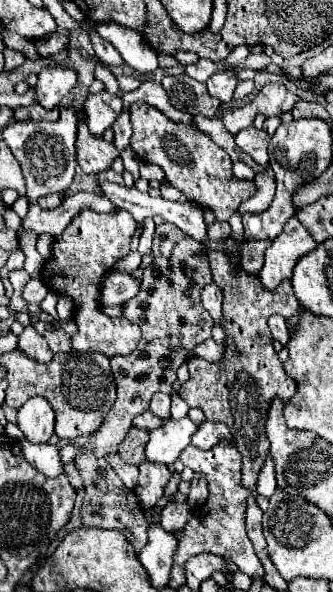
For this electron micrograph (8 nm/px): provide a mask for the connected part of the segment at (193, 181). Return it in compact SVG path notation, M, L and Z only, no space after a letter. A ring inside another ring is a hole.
M133 103L129 111L133 125L131 149L137 159L159 165L175 189L183 191L183 195L199 207L211 209L217 221L229 221L239 205L253 195L249 189L249 183L253 185L253 181L241 181L233 175L231 157L219 145L213 145L211 137L205 137L205 133L187 123L171 121L165 113L147 103Z

